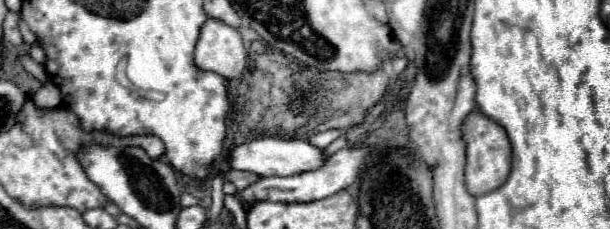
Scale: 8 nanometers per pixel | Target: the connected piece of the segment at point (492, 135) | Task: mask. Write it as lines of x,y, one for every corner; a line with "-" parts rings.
471,112
463,122
463,140
467,146
467,164
465,164
465,186
473,196
487,194
499,188
511,170
511,144
505,130
483,116
481,112

